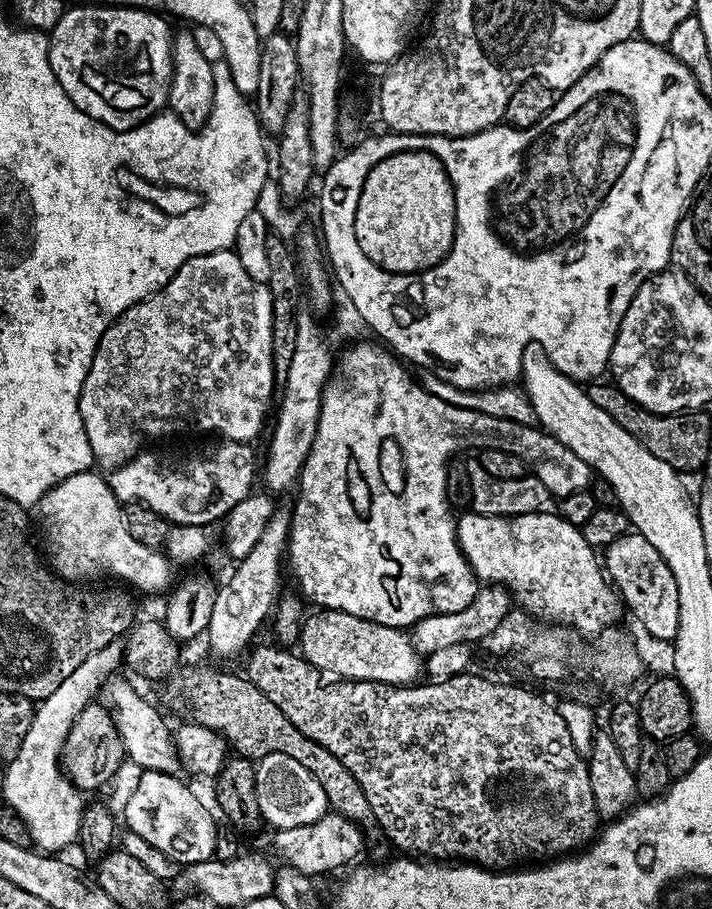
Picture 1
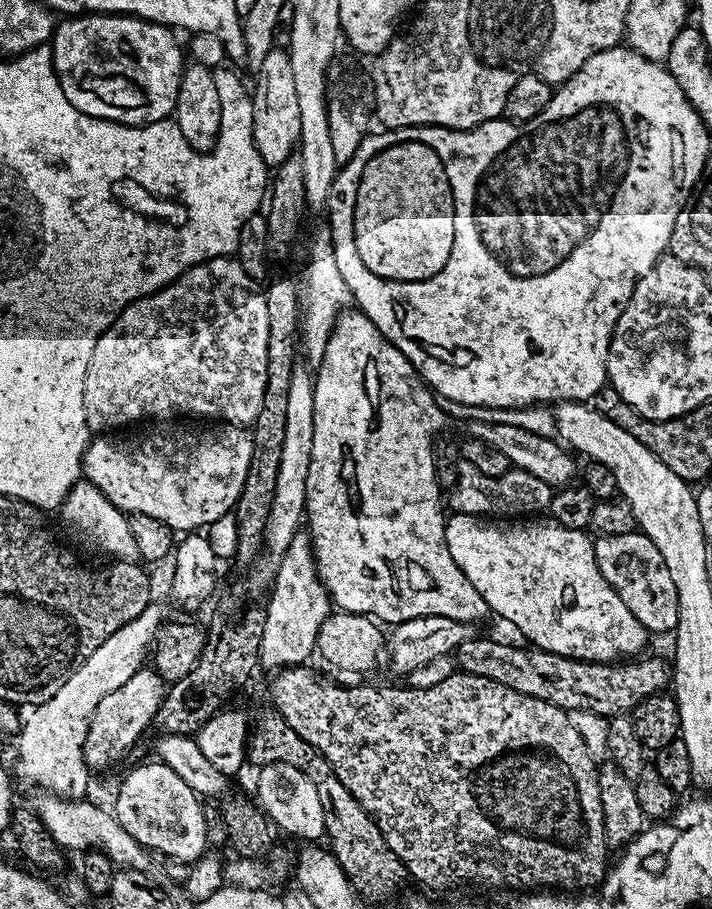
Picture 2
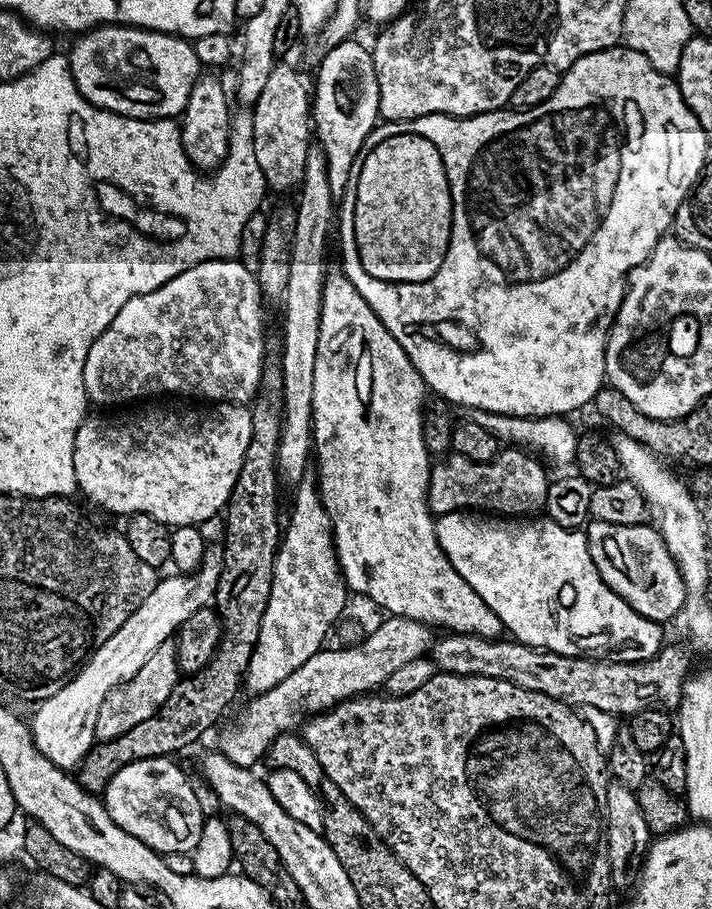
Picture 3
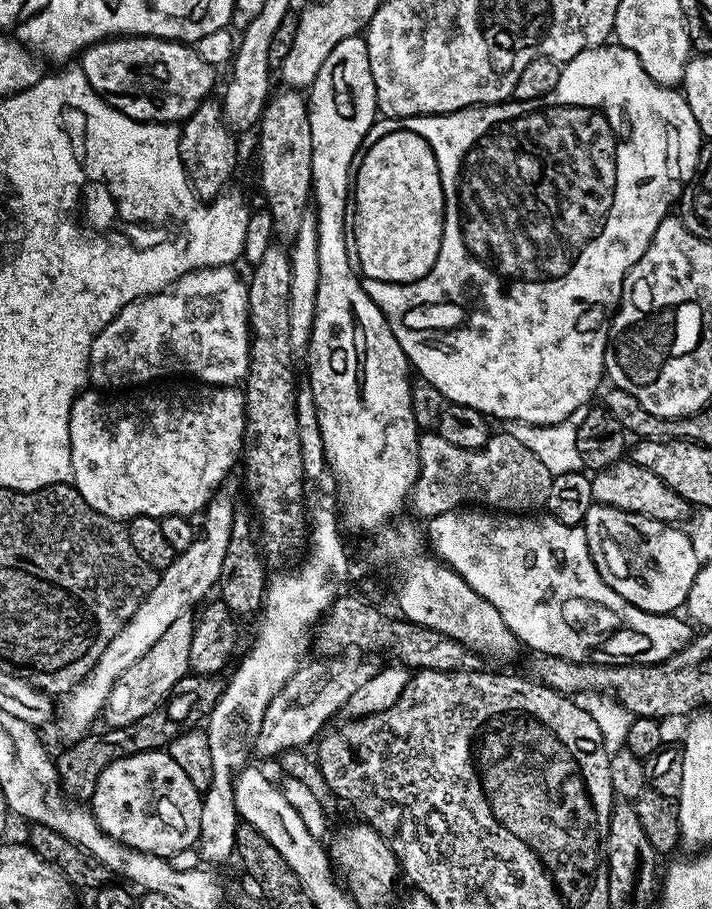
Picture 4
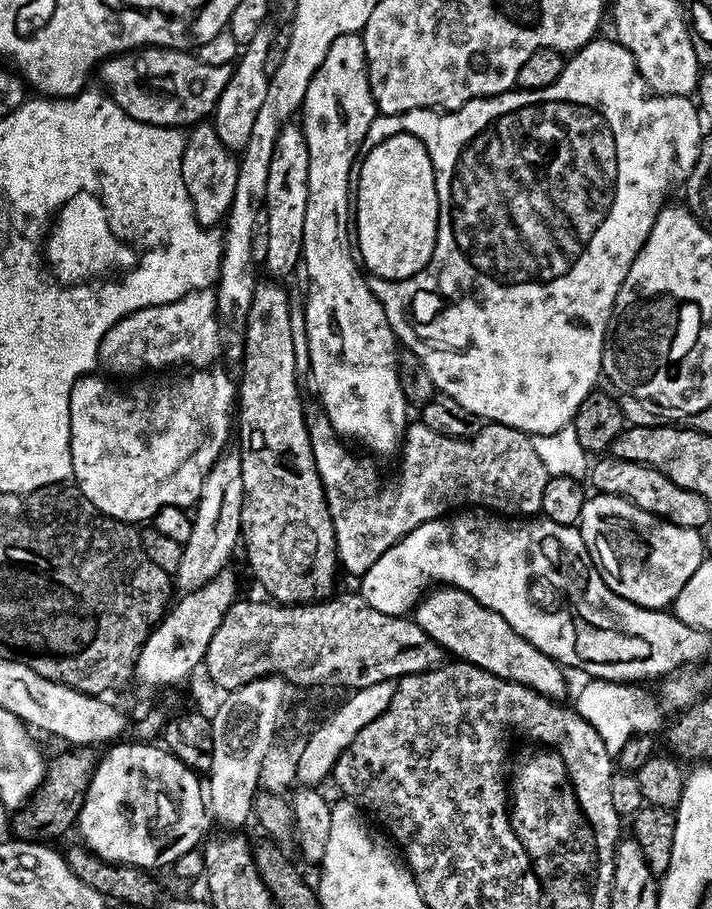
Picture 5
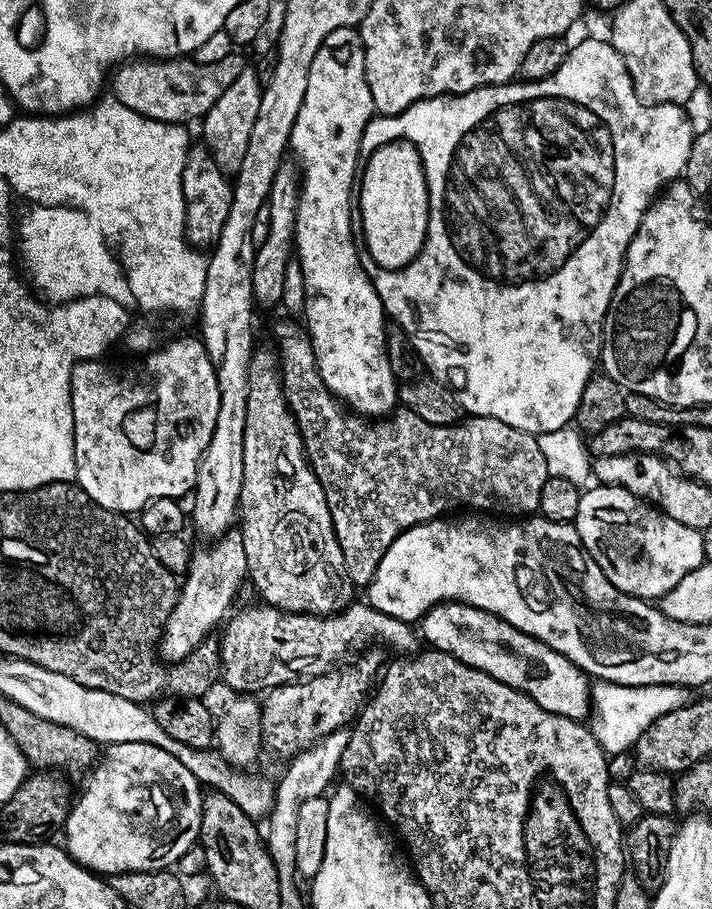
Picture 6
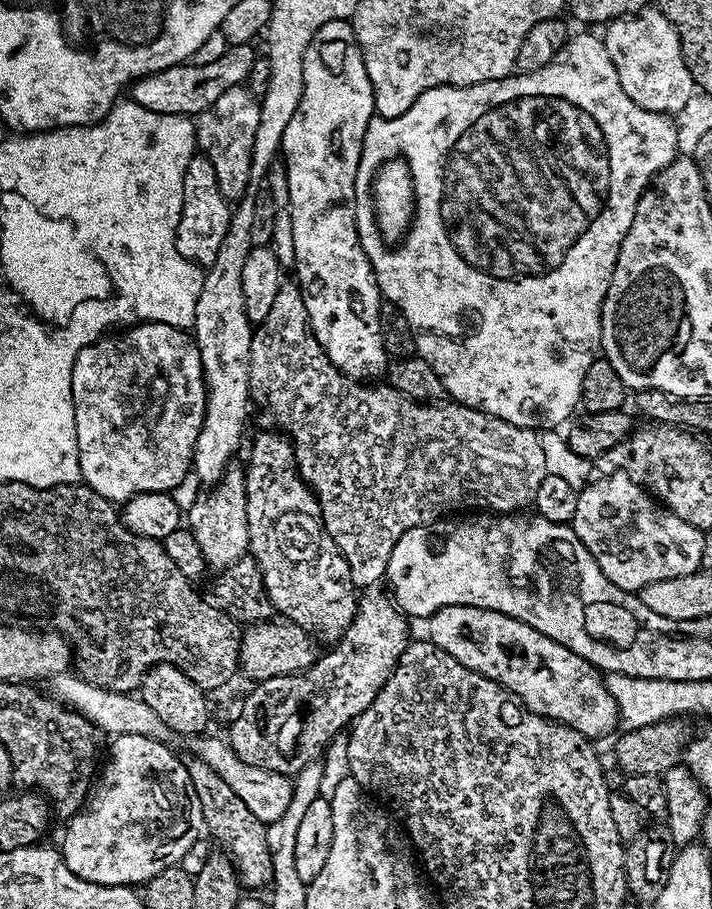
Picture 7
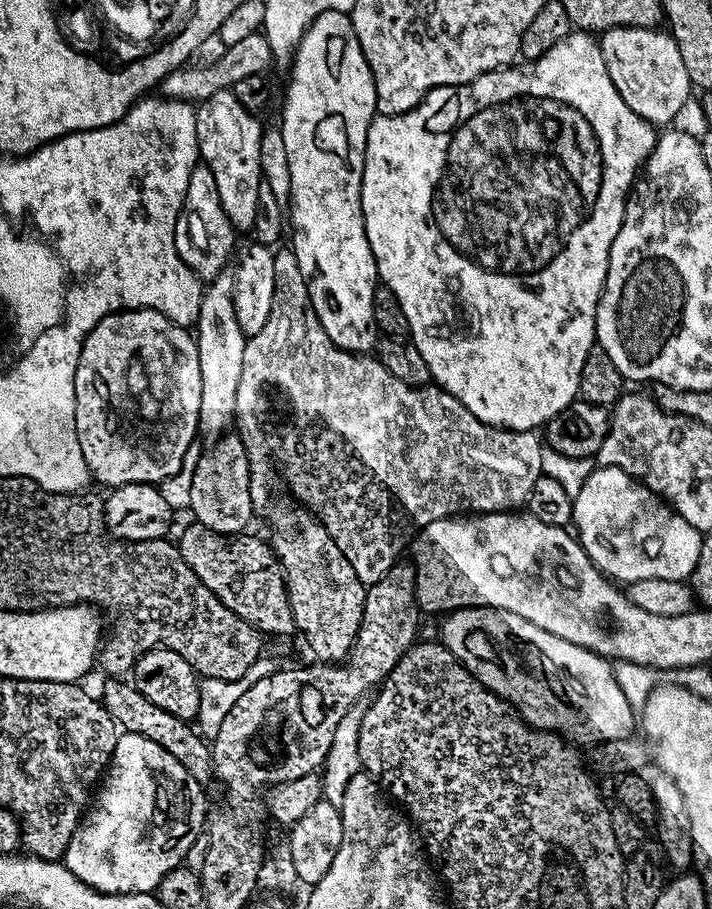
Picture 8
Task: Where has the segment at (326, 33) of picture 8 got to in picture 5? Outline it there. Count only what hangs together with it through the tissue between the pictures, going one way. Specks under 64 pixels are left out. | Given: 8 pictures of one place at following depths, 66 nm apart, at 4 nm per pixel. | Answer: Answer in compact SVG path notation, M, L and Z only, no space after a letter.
M356 34L335 38L326 52L326 58L309 82L302 105L302 127L306 146L310 150L310 182L306 198L302 257L302 270L308 276L305 320L306 336L309 338L310 380L316 383L316 392L320 395L319 407L332 423L332 429L337 436L348 442L357 440L372 452L395 453L401 447L404 429L410 423L410 405L399 386L398 341L384 308L370 290L354 251L353 237L350 235L350 174L360 143L366 138L377 115L376 103L368 81L368 63L363 39Z

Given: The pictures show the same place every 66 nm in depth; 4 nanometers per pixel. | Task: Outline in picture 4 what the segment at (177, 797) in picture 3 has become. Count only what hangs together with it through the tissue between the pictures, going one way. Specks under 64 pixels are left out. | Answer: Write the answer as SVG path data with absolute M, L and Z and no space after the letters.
M161 750L110 762L98 778L90 807L98 826L110 838L134 850L167 858L199 841L201 803L202 794L186 778L182 766Z

